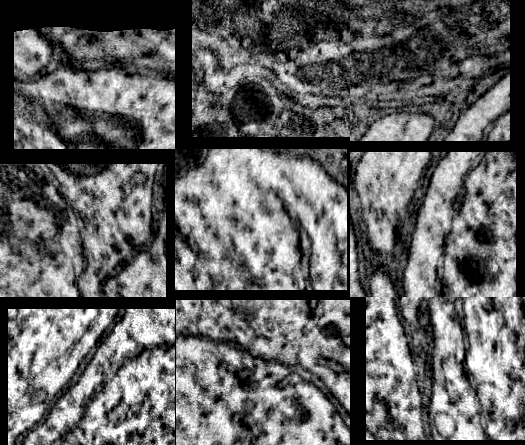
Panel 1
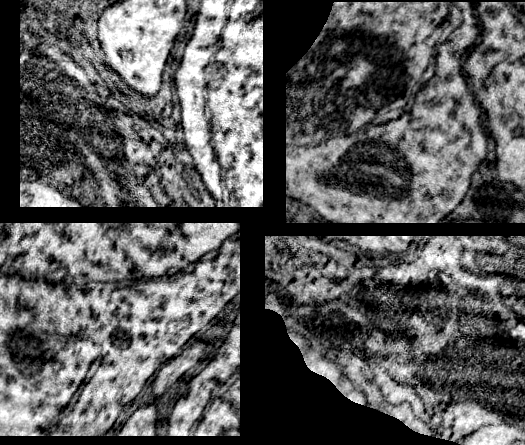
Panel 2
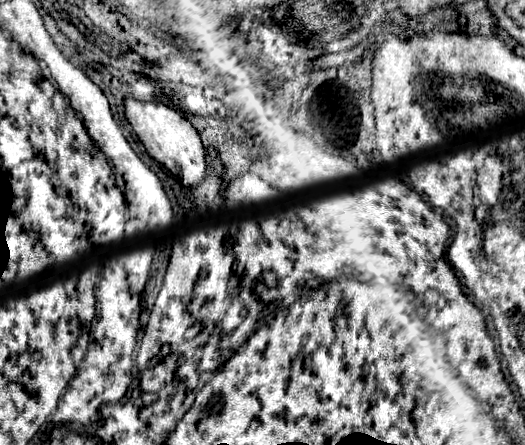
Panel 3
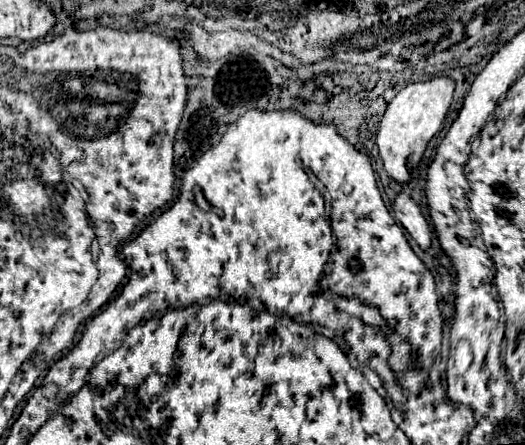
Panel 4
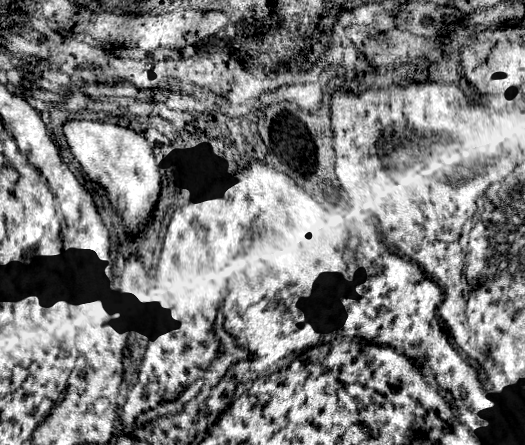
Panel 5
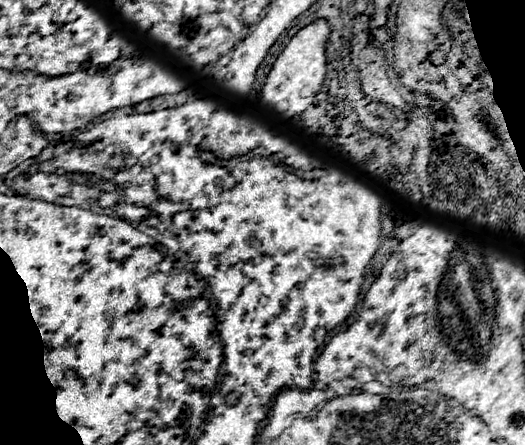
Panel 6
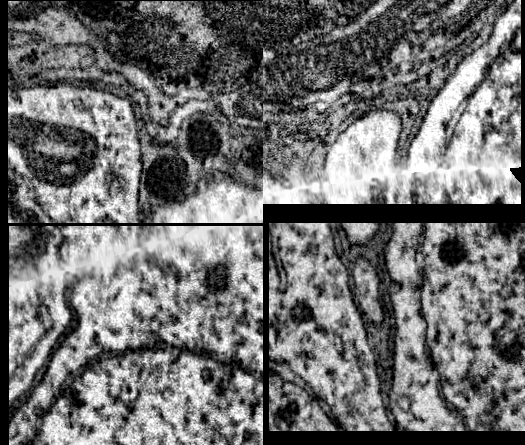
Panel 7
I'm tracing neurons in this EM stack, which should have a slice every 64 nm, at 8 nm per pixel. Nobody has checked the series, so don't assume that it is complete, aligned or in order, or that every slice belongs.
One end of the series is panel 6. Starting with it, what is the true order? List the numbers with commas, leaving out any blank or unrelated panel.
6, 3, 5, 4, 1, 7, 2

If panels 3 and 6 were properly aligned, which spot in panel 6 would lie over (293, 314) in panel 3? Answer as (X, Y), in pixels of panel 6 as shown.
(159, 250)

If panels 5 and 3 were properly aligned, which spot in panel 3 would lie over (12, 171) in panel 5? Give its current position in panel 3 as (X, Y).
(76, 154)

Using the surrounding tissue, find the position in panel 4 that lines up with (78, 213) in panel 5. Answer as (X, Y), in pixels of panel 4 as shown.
(445, 160)

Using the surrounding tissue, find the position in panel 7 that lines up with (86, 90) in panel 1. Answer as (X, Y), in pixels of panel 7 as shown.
(39, 100)

